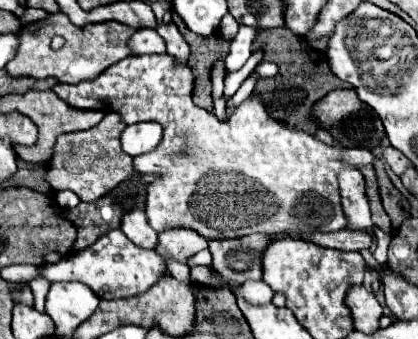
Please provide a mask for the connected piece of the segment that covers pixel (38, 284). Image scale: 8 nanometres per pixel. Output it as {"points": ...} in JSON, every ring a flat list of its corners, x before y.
{"points":[[35,278,28,283,34,295,34,308,45,313,45,299,51,283,44,278]]}

